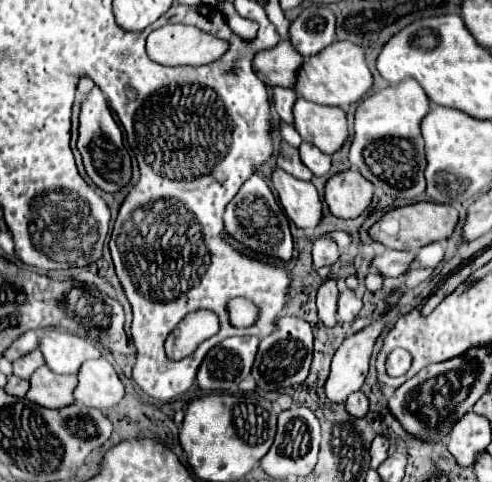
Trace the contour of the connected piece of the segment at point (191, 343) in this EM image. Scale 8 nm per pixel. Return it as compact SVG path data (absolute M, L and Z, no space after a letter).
M207 309L193 311L168 336L165 342L166 354L169 359L183 359L217 331L219 331L219 319L213 311Z

